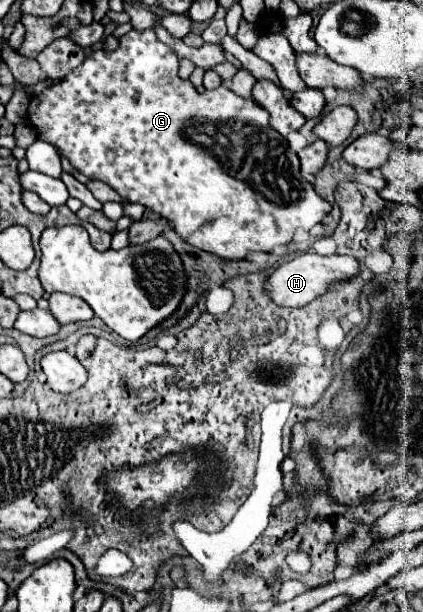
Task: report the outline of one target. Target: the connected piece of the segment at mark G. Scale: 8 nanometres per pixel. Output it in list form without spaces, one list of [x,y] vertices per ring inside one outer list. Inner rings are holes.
[[[131,29],[129,33],[125,33],[119,39],[119,47],[115,51],[111,51],[111,53],[95,51],[75,71],[71,71],[71,75],[67,75],[65,79],[61,79],[55,85],[43,89],[39,95],[31,97],[27,119],[29,119],[31,127],[37,131],[37,137],[51,145],[57,145],[77,171],[81,171],[83,175],[87,175],[91,179],[99,179],[99,181],[111,185],[129,203],[141,203],[143,207],[151,209],[153,213],[161,215],[163,219],[167,219],[173,225],[173,229],[177,231],[177,235],[183,241],[187,241],[189,245],[199,247],[207,253],[213,253],[221,259],[245,259],[247,251],[273,251],[275,247],[291,243],[297,227],[305,227],[309,231],[313,225],[321,223],[321,219],[331,211],[331,205],[327,201],[323,201],[313,191],[313,187],[307,179],[301,177],[297,155],[289,149],[287,139],[279,137],[277,131],[273,127],[269,127],[267,111],[263,111],[263,107],[259,107],[259,103],[255,103],[253,99],[243,99],[243,97],[235,95],[225,85],[219,85],[217,89],[211,89],[205,93],[197,93],[197,89],[193,87],[193,83],[189,79],[181,79],[177,75],[177,67],[179,67],[177,55],[165,43],[161,43],[157,39],[153,29],[145,29],[145,31]]]

